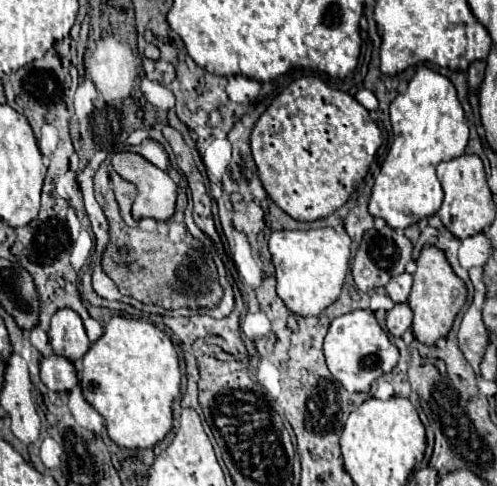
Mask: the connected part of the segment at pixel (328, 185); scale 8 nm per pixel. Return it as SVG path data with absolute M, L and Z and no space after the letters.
M299 77L287 85L255 121L251 131L253 161L267 195L297 221L317 221L343 207L367 175L379 147L381 131L369 117L369 111L349 93L331 89L317 77Z

